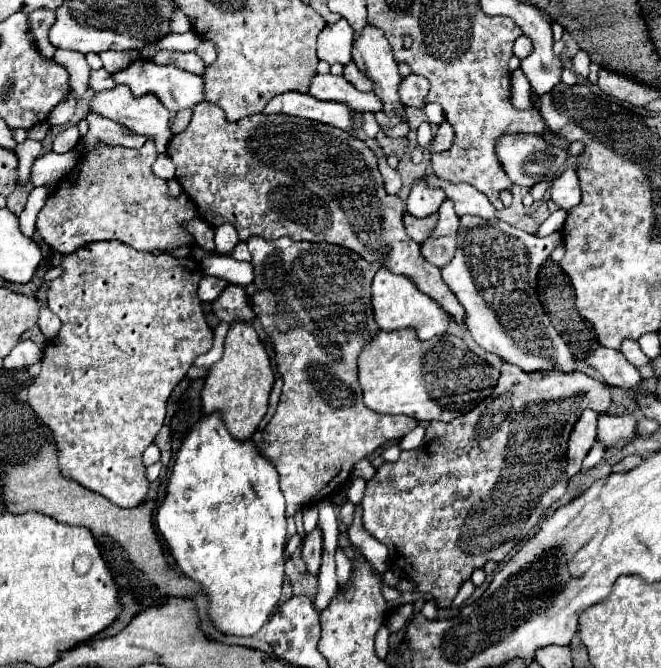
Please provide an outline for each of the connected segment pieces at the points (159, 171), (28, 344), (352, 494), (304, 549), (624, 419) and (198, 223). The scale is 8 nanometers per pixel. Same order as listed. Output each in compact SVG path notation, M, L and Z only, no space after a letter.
M159 154L155 164L153 164L153 172L159 176L159 178L165 178L165 180L171 180L173 174L175 174L175 166L173 162L169 160L167 154Z
M21 340L19 344L15 344L15 348L3 358L3 366L7 370L21 370L21 368L29 368L31 364L35 364L41 358L41 348L31 342L31 340Z
M353 478L349 482L349 490L347 490L347 496L353 504L359 504L361 498L363 498L363 492L365 492L365 480L363 478Z
M315 528L311 534L307 534L303 546L301 546L301 558L307 566L307 572L311 576L317 576L319 572L319 564L321 564L321 548L323 548L323 540L321 540L321 530Z
M601 414L597 422L597 442L603 444L603 448L615 450L619 440L631 440L633 438L633 428L635 428L635 418L633 416L611 416L611 414Z
M193 218L187 224L187 230L193 234L193 238L197 240L197 244L205 250L215 250L215 242L213 242L213 228L209 224L205 224L201 218Z

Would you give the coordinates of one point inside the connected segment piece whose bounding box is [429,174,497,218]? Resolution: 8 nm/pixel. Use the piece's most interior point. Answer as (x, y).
(468, 202)

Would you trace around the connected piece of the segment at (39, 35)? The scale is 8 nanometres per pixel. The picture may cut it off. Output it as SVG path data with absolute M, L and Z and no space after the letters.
M39 8L39 10L29 14L33 42L37 44L41 54L47 56L47 58L51 58L55 54L55 48L53 48L53 44L47 38L47 32L53 26L53 20L55 20L55 10L51 10L51 8Z

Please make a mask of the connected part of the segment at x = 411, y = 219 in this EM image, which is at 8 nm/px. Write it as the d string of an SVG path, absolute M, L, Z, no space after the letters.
M435 212L433 216L425 216L425 218L417 218L413 214L405 214L403 222L405 222L405 230L409 232L409 236L415 240L415 242L425 242L431 232L435 230L437 226L437 220L439 220L439 214Z

